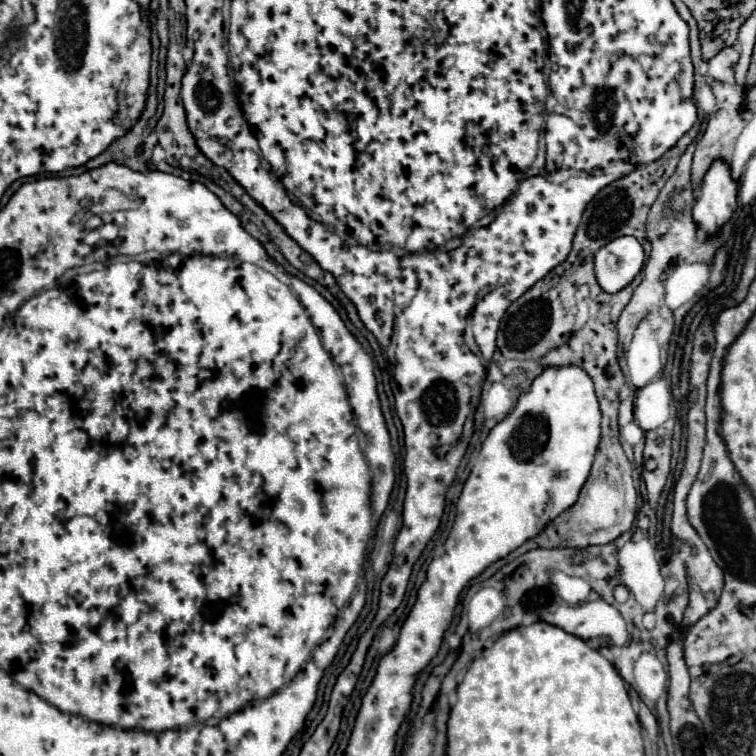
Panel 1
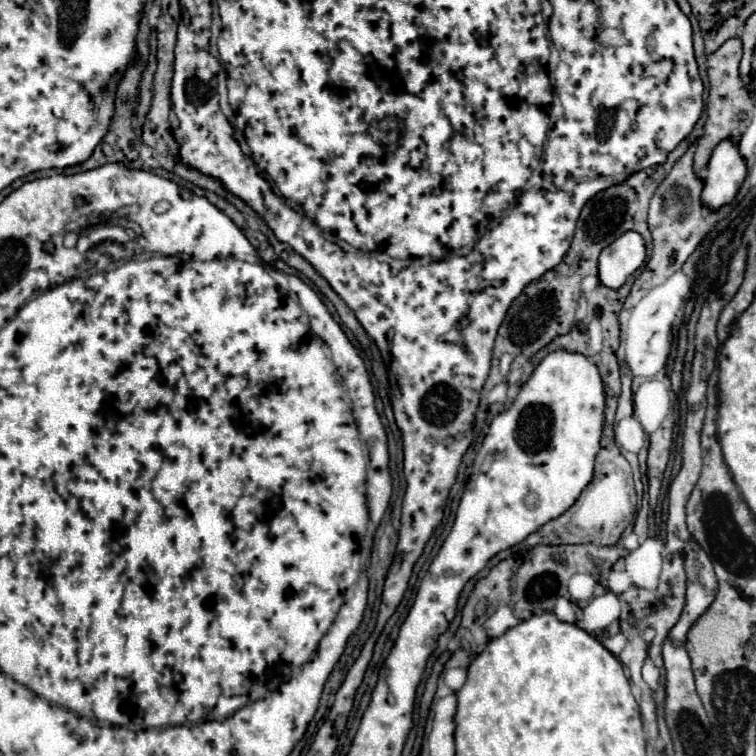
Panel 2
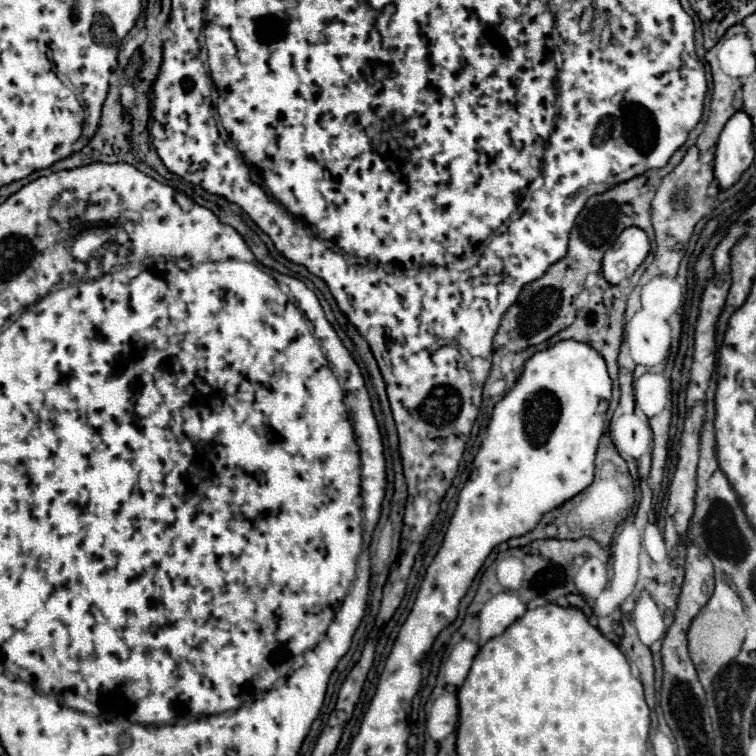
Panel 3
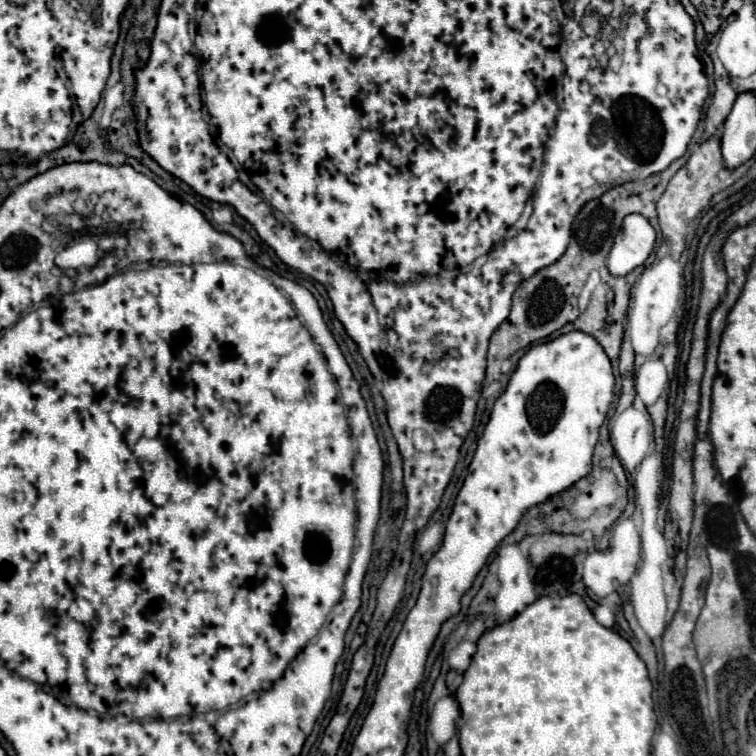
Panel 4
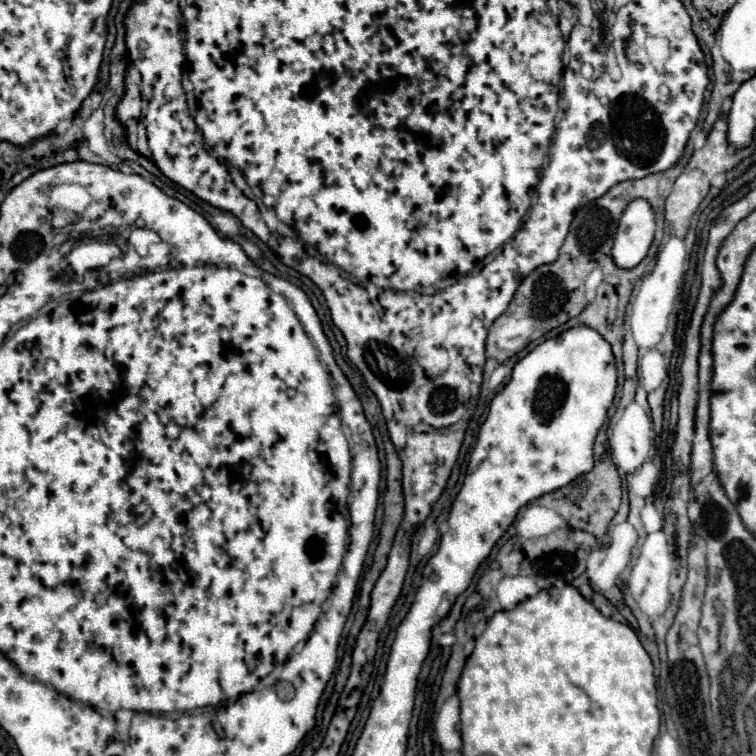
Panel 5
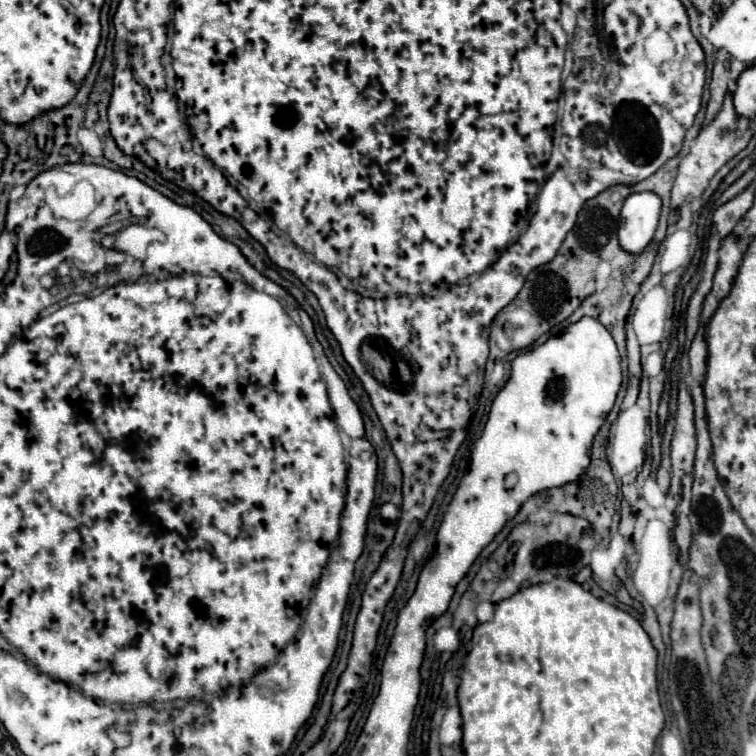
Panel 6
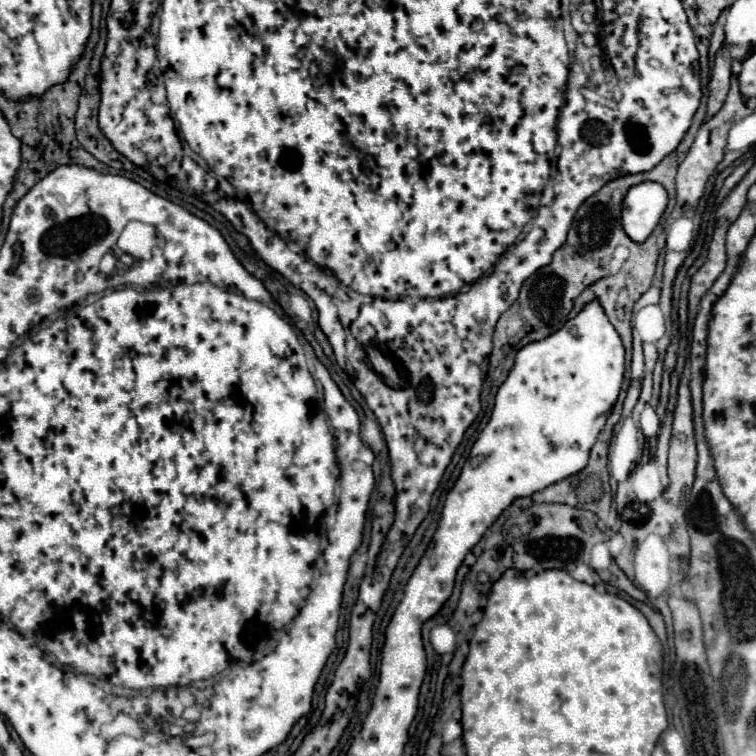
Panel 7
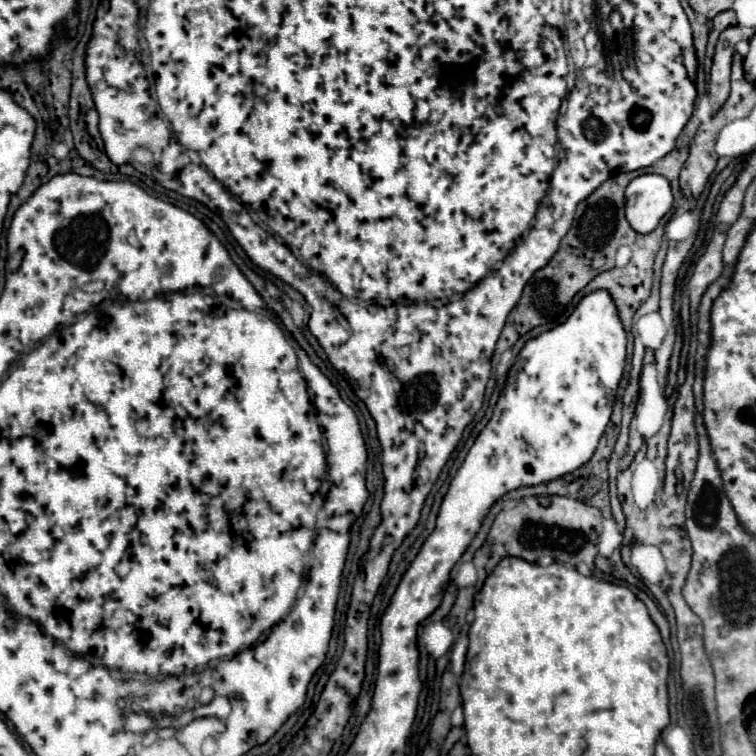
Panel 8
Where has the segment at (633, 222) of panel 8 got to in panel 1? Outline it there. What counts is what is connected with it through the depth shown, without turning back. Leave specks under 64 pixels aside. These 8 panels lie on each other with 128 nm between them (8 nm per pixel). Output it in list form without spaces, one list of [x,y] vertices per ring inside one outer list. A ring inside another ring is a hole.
[[[622,236],[596,254],[596,280],[604,292],[616,294],[626,288],[644,266],[644,250],[632,236]]]

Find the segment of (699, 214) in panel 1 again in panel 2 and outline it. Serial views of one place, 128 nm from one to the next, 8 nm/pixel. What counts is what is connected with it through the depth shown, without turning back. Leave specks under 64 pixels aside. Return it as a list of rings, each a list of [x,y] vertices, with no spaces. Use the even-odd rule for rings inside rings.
[[[730,140],[720,142],[710,158],[708,176],[704,180],[702,204],[716,212],[718,208],[730,204],[738,194],[746,178],[746,160],[740,156],[738,146]]]

